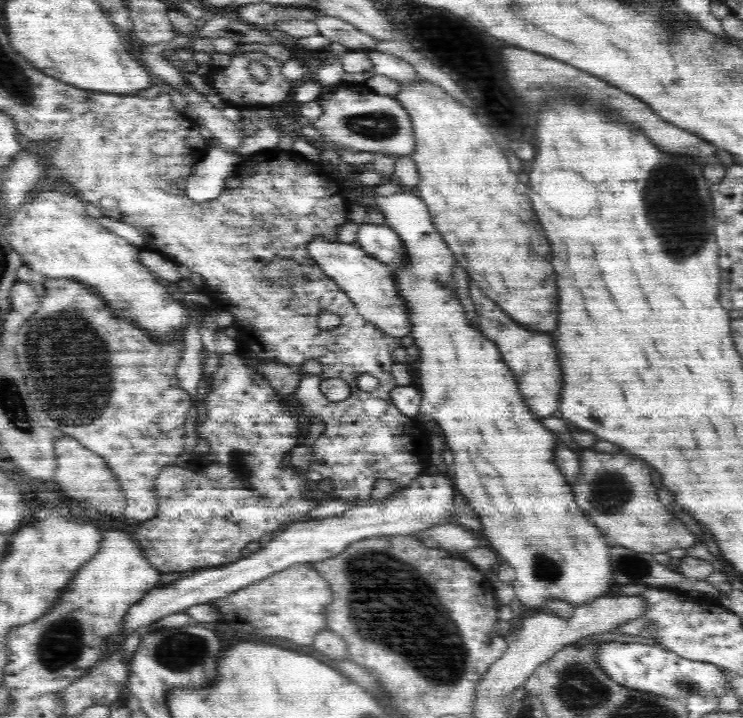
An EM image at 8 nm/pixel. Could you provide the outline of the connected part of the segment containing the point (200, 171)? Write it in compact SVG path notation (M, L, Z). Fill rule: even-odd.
M221 144L205 148L187 178L186 196L194 203L208 203L219 198L226 178L236 176L239 165L245 160L244 156L234 154Z

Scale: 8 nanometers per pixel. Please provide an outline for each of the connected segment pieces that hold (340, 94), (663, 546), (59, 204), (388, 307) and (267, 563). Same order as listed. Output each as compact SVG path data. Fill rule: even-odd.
M367 82L344 84L331 96L334 96L332 100L316 98L316 103L322 107L322 114L312 122L326 140L352 151L380 152L393 156L408 156L414 152L417 139L414 137L413 121L402 102L393 96L375 93Z
M581 448L579 470L570 486L571 494L580 510L613 547L655 556L676 548L688 549L697 542L696 536L658 500L656 488L652 486L650 468L644 460L634 460L624 454L612 456L609 453L596 453L592 448Z
M46 190L37 192L26 203L22 209L14 213L3 228L8 244L19 254L22 264L50 279L70 279L88 284L87 288L91 292L98 290L99 298L106 300L106 305L112 308L112 312L118 318L136 322L138 327L146 329L152 336L170 340L174 338L176 330L180 332L182 326L188 324L188 310L179 303L179 300L172 300L164 284L156 282L152 272L148 272L146 266L142 266L140 250L122 236L106 230L98 223L97 218L88 215L84 209L86 204L84 200L80 201L78 196L72 194Z
M316 238L308 244L308 249L322 272L337 281L366 320L396 338L412 334L412 313L406 307L406 297L398 287L398 267L372 257L355 243L331 243L328 239Z
M426 472L420 474L410 482L408 488L399 493L373 504L355 506L342 513L325 519L302 521L291 524L274 535L273 539L263 545L258 552L248 558L241 558L237 562L224 568L200 569L192 576L184 576L178 582L156 586L146 594L131 609L126 619L126 635L134 632L143 632L146 626L158 619L165 618L173 613L180 613L191 606L214 600L215 597L224 597L228 593L236 592L243 586L262 581L270 574L278 573L292 564L312 563L336 557L350 544L373 536L398 536L400 534L414 534L420 530L430 530L442 524L456 524L452 519L454 514L454 484L450 478L441 474Z

